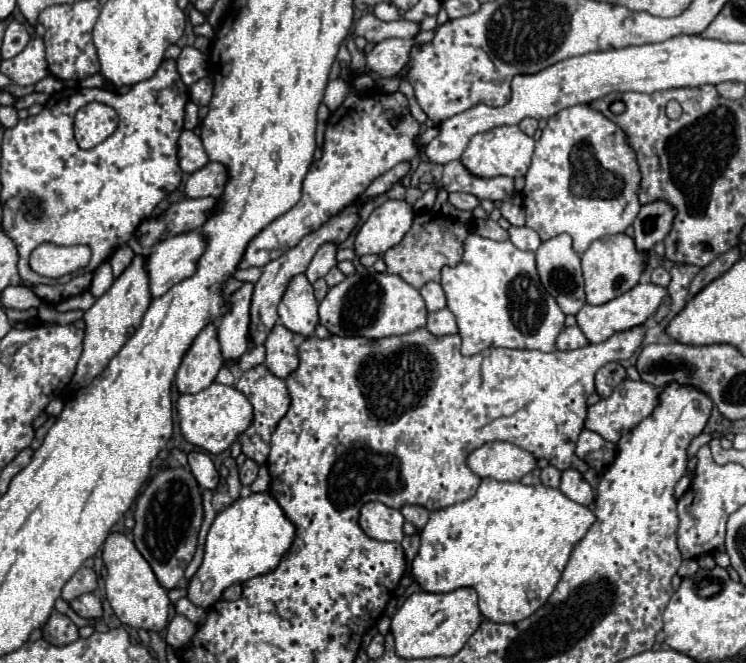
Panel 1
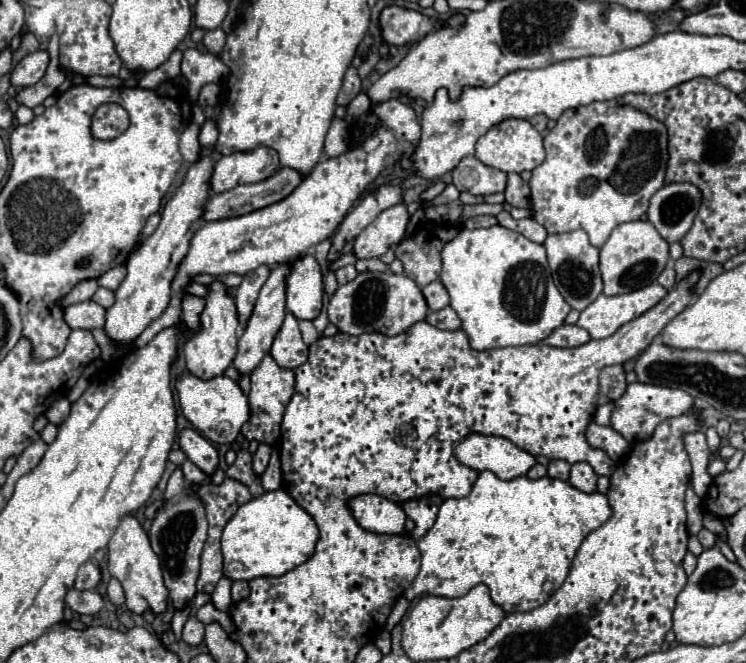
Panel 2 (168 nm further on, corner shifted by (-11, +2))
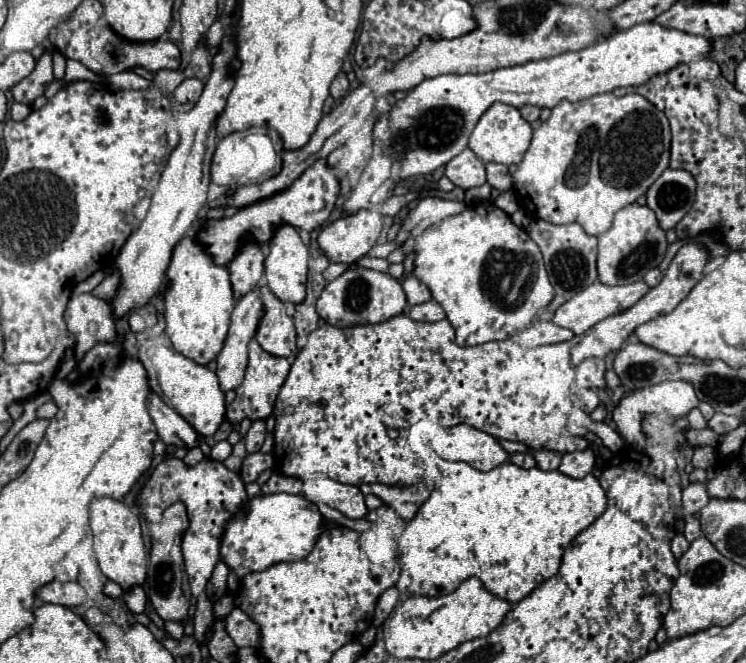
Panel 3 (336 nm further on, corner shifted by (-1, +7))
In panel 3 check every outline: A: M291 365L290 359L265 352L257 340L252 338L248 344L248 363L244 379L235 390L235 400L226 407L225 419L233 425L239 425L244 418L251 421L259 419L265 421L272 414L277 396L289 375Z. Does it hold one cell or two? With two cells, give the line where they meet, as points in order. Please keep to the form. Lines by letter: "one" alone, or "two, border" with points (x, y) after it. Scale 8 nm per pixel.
A: one

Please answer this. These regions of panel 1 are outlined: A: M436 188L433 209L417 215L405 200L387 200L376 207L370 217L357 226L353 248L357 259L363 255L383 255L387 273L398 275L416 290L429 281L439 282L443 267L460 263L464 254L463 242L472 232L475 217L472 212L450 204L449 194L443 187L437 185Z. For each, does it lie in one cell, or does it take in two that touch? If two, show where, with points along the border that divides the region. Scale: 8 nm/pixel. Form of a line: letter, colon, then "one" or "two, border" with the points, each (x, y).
A: two, border (416, 215), (403, 237), (394, 246), (390, 246), (381, 254)

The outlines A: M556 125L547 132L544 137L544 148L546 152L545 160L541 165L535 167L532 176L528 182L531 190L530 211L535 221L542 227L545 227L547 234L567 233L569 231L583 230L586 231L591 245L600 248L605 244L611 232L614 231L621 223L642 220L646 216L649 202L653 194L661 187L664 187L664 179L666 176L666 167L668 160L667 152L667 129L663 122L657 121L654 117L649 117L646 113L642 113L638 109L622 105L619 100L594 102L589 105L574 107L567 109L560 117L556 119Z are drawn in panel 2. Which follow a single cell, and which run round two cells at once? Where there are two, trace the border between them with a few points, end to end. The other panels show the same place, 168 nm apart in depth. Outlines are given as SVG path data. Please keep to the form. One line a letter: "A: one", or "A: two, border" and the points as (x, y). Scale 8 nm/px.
A: one

